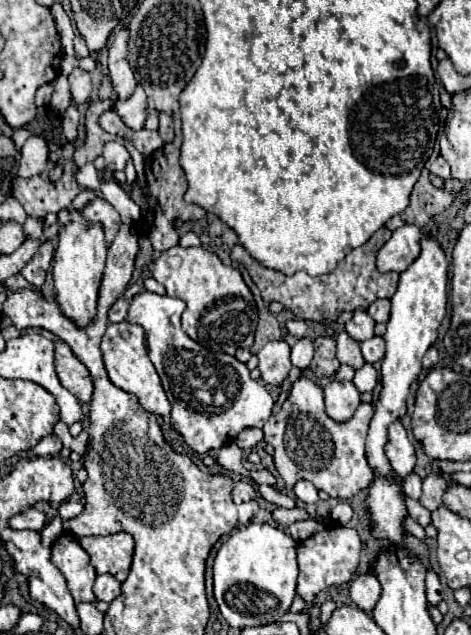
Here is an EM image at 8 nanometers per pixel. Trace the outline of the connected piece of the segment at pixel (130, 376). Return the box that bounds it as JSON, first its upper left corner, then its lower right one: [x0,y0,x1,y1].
[101,321,171,417]

